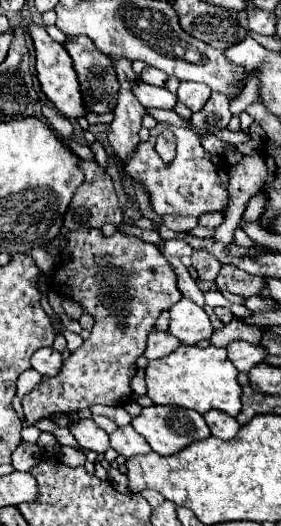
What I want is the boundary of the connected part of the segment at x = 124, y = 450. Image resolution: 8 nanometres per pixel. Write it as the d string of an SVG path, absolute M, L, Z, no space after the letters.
M131 425L127 427L117 427L111 435L109 435L111 447L123 455L123 457L133 457L133 455L141 455L141 453L149 453L151 447L147 445L147 441L143 441L143 437L139 437L139 433L135 433L135 429L131 429Z

